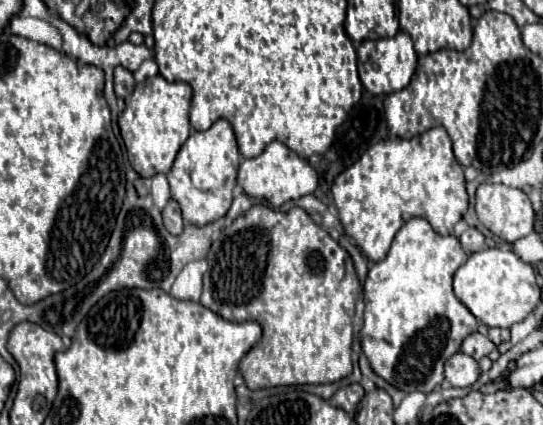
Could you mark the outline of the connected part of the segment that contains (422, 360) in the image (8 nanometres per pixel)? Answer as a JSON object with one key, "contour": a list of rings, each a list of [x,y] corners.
{"contour":[[[413,217],[409,219],[395,235],[387,257],[375,263],[369,269],[365,287],[363,287],[363,329],[359,333],[361,347],[369,357],[369,363],[377,375],[387,383],[411,393],[411,391],[433,391],[443,381],[443,363],[459,351],[461,341],[477,331],[477,319],[473,313],[455,297],[453,293],[453,275],[467,261],[459,239],[455,235],[437,233],[427,219]]]}

